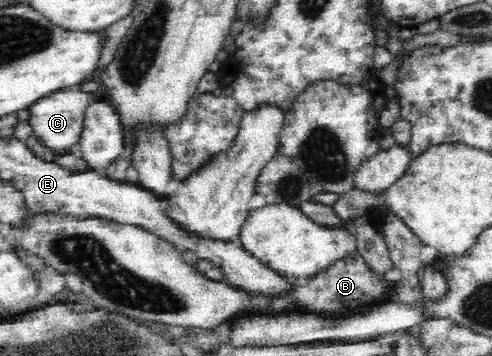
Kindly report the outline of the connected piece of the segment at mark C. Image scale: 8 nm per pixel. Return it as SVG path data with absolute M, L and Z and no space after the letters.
M61 90L48 97L43 97L29 107L29 123L33 127L33 135L37 135L47 146L61 155L77 151L79 142L82 141L86 110L92 105L87 91Z

